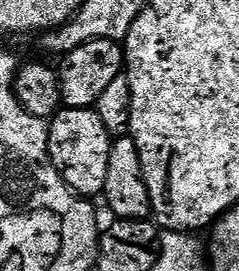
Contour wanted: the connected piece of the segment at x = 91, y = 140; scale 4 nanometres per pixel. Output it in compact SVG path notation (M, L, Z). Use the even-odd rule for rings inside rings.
M63 106L49 121L48 131L48 154L62 181L79 198L101 197L108 182L108 154L112 137L108 130L104 130L104 122L100 122L97 110Z

